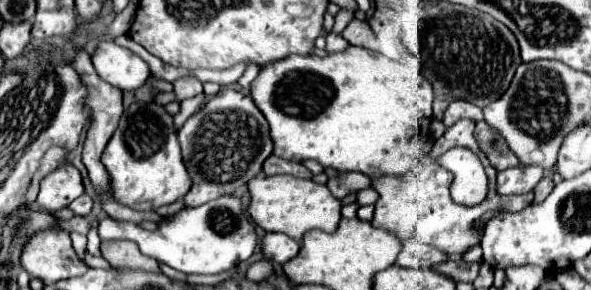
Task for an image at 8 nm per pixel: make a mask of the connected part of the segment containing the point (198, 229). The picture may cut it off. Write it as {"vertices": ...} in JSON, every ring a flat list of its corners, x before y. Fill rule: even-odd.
{"vertices":[[233,194,221,196,197,208,183,208,175,216,159,222,157,230,153,232,143,230,133,222,119,222,113,218,101,220,97,232,101,242,133,240,143,254,183,274,221,274,251,258,255,248,259,246,255,224,251,222,243,200]]}

